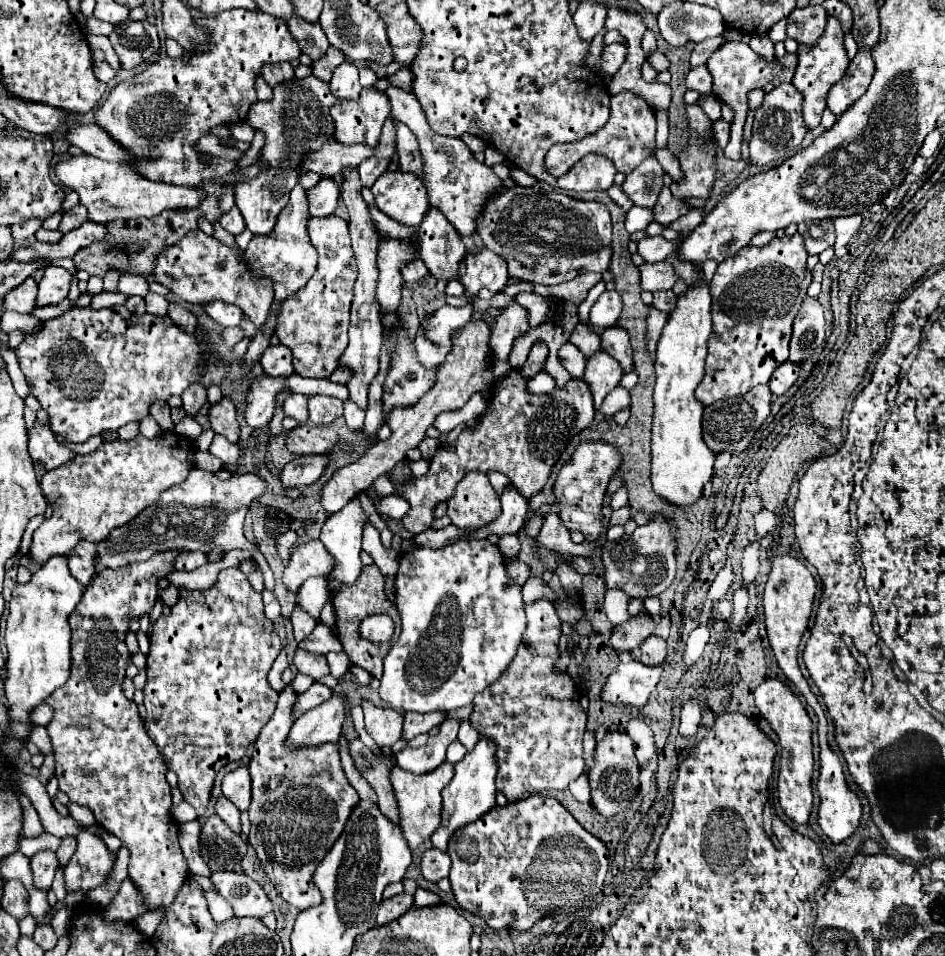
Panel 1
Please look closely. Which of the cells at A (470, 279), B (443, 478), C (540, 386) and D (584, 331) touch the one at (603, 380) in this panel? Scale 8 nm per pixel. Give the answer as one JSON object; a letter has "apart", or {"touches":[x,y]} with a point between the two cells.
{"A":"apart","B":{"touches":[590,392]},"C":"apart","D":{"touches":[593,354]}}

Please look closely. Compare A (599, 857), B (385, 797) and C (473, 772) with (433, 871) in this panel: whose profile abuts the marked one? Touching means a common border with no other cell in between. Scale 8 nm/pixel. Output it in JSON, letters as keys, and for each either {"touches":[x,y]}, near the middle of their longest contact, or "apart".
{"A":{"touches":[450,863]},"B":"apart","C":{"touches":[439,849]}}

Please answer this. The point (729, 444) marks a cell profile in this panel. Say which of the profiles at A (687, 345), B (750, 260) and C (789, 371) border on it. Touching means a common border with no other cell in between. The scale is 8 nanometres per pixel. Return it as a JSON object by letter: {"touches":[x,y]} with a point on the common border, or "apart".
{"A":{"touches":[702,433]},"B":{"touches":[736,395]},"C":{"touches":[770,389]}}

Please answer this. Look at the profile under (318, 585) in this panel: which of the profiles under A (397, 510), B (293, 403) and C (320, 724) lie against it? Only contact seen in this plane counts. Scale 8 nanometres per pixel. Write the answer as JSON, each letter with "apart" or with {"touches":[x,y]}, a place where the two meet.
{"A":"apart","B":"apart","C":"apart"}

